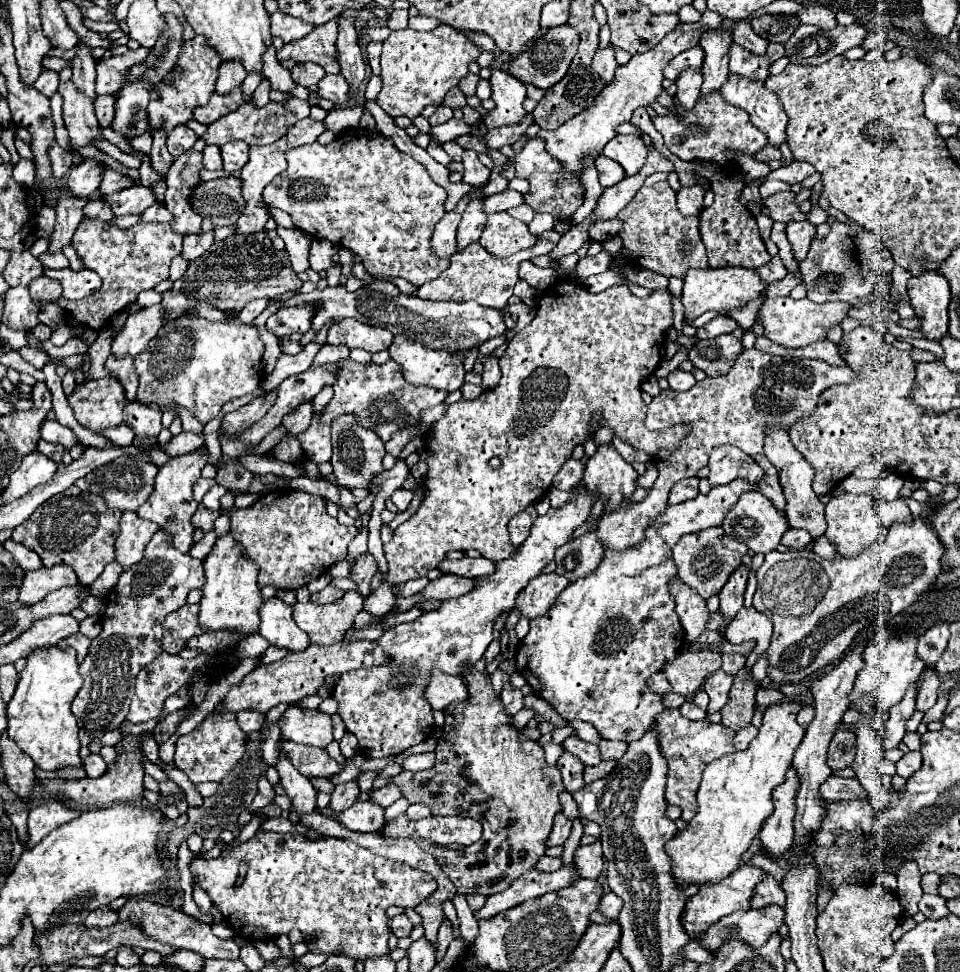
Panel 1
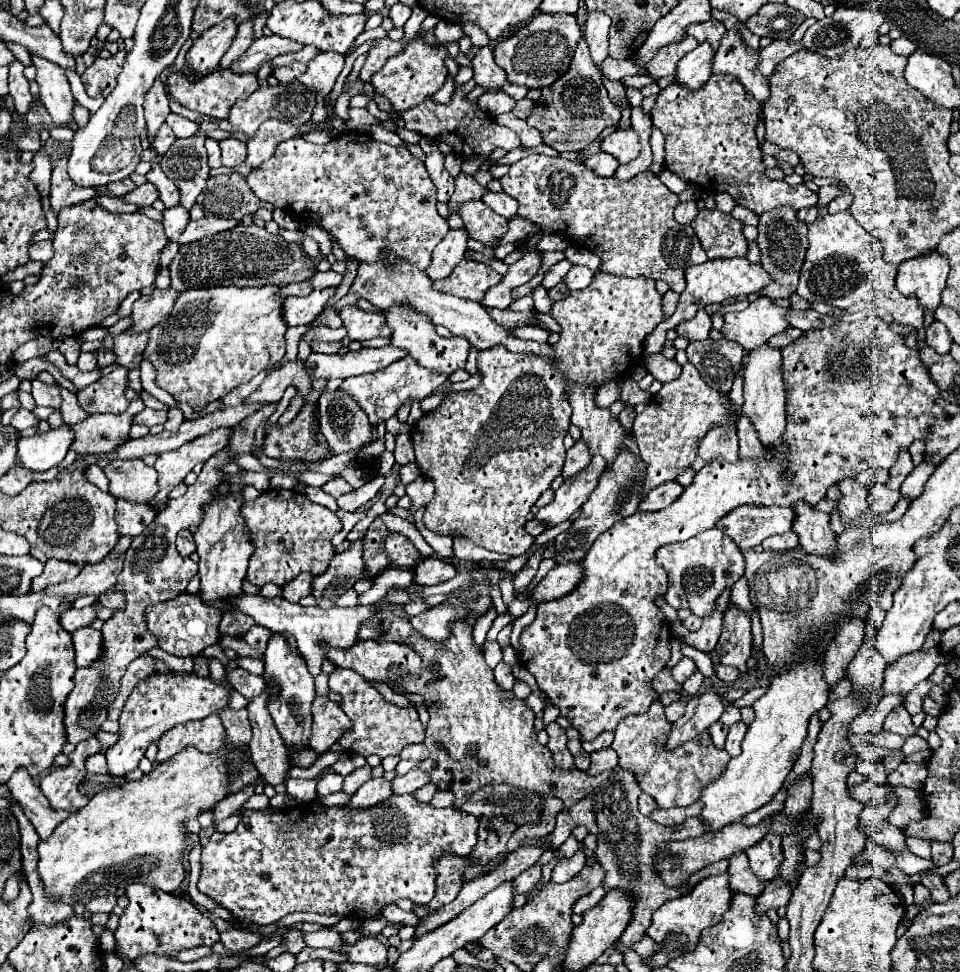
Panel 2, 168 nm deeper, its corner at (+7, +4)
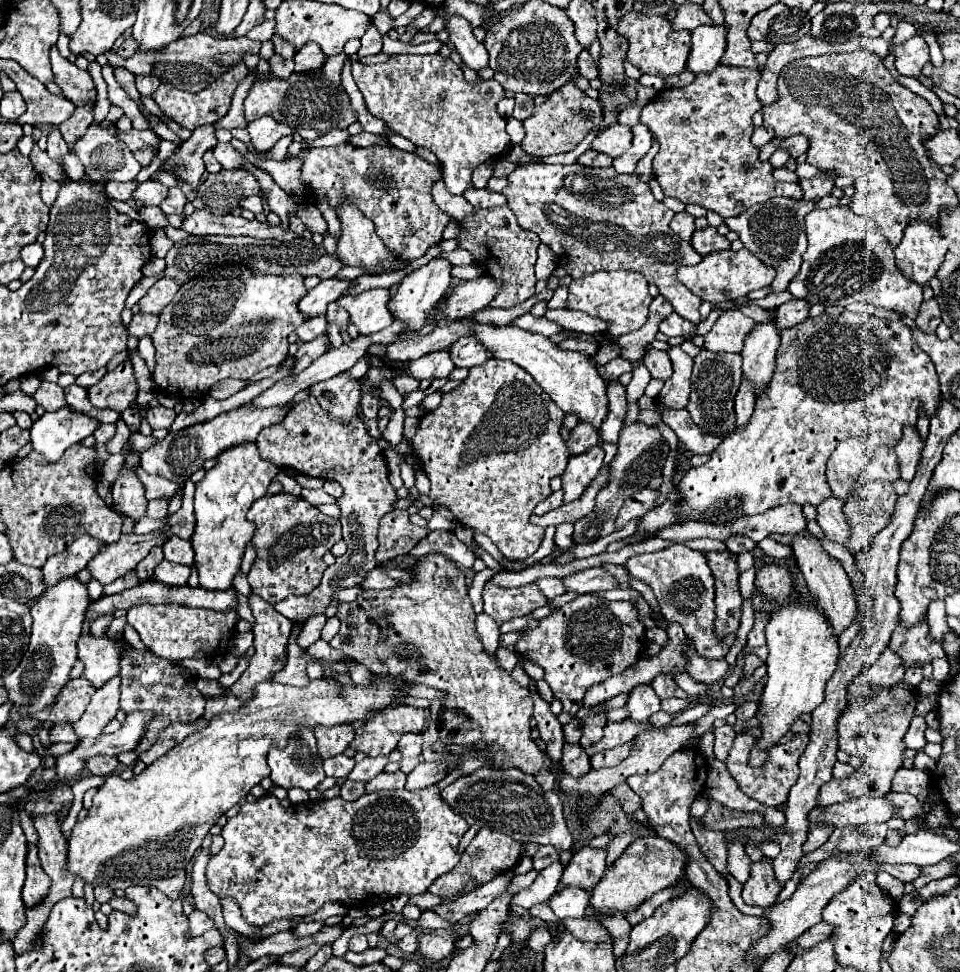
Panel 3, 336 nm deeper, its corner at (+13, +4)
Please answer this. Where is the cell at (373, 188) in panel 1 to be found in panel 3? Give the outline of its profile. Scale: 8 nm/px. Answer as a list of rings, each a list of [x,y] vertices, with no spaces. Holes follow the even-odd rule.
[[[353,144],[303,148],[295,158],[303,162],[299,180],[305,188],[305,202],[315,204],[325,198],[335,212],[345,202],[359,208],[375,224],[385,246],[397,252],[405,262],[421,258],[433,244],[441,242],[441,232],[451,218],[431,200],[431,186],[441,178],[439,166],[387,144],[367,148],[357,148]]]

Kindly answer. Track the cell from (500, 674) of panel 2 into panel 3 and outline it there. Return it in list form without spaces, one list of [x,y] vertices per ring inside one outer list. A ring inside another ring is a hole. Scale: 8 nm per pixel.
[[[499,648],[497,650],[497,662],[509,674],[515,668],[515,664],[517,664],[517,656],[515,656],[513,648]]]

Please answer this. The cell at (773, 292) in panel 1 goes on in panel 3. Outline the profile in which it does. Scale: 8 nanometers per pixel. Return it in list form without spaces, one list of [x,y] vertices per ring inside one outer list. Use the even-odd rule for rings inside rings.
[[[771,198],[769,202],[761,202],[747,208],[735,218],[725,218],[725,224],[731,230],[737,230],[739,240],[745,244],[747,250],[753,252],[765,266],[773,266],[777,270],[777,276],[769,286],[773,294],[785,292],[789,282],[801,268],[801,256],[807,248],[803,218],[811,210],[815,210],[815,202],[793,200],[793,198]]]

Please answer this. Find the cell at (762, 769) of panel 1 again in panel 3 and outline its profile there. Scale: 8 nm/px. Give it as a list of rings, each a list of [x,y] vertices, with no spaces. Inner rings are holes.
[[[787,604],[773,612],[765,628],[767,636],[767,682],[757,708],[757,720],[761,736],[755,740],[749,752],[749,764],[761,768],[767,760],[769,748],[775,746],[791,726],[801,718],[801,714],[811,714],[823,702],[823,690],[827,680],[833,676],[837,666],[837,640],[833,628],[825,616],[813,604]]]

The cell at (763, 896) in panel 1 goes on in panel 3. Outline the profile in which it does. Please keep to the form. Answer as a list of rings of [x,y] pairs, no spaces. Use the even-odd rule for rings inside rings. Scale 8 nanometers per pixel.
[[[691,818],[691,828],[693,828],[697,844],[703,850],[705,858],[715,866],[715,870],[721,876],[729,876],[729,870],[727,870],[727,842],[725,842],[723,834],[721,832],[709,832],[709,830],[701,828],[699,820],[695,820],[695,818]]]

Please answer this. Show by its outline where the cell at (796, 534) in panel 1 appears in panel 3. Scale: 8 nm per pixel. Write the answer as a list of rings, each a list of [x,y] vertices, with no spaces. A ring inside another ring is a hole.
[[[765,538],[765,540],[761,540],[761,542],[759,542],[759,548],[761,548],[761,550],[768,556],[778,560],[788,558],[793,553],[790,546],[779,544],[779,542],[775,542],[773,538]]]

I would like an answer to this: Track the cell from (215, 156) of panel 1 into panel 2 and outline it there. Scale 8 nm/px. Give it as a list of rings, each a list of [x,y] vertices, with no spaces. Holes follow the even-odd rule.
[[[207,138],[205,148],[207,148],[207,154],[209,154],[209,166],[211,168],[219,168],[221,166],[221,150],[219,150],[219,144],[215,140]]]

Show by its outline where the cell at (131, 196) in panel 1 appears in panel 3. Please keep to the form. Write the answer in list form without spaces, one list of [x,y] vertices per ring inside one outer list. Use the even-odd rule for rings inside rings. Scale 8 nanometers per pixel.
[[[147,180],[143,184],[137,186],[135,194],[133,194],[133,200],[137,204],[159,204],[165,196],[167,196],[167,186],[163,186],[161,182],[153,182],[153,180]]]

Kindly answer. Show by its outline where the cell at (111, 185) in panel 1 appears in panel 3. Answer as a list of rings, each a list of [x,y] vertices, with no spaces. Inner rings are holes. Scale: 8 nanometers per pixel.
[[[135,180],[129,182],[105,182],[105,194],[115,200],[129,200],[133,190],[137,188]]]

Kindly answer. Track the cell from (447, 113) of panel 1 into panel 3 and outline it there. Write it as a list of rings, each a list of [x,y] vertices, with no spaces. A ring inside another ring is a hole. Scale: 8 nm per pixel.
[[[393,54],[383,64],[367,66],[359,60],[351,60],[351,64],[367,110],[399,136],[431,150],[441,162],[443,180],[451,194],[463,194],[473,188],[471,172],[487,158],[507,152],[511,140],[505,132],[505,118],[495,110],[505,92],[493,78],[477,86],[467,84],[463,70],[451,58],[441,58],[439,54]]]

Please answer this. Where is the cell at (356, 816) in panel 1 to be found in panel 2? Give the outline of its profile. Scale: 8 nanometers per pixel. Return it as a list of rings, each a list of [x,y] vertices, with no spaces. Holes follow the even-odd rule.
[[[371,778],[369,782],[365,782],[365,786],[361,786],[349,800],[349,806],[353,808],[367,808],[367,806],[375,806],[377,802],[389,798],[393,794],[391,790],[391,782],[387,782],[385,778]]]

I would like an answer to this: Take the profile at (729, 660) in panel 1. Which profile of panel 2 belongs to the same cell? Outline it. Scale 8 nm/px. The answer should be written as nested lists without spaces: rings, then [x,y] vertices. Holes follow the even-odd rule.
[[[719,664],[719,666],[717,666],[717,676],[719,676],[723,682],[731,684],[731,682],[735,682],[735,680],[741,678],[741,672],[739,672],[737,668],[733,668],[733,666],[723,666],[723,664]]]

